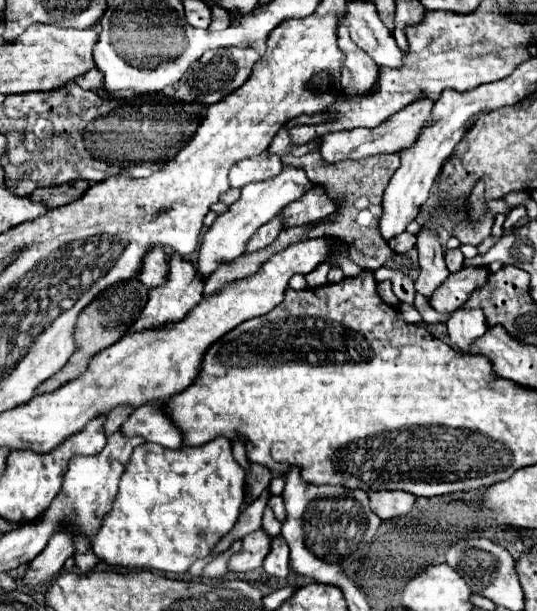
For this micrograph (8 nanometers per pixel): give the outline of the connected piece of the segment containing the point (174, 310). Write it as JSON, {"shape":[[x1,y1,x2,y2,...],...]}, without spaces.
{"shape":[[171,255,169,257,169,277,165,285,159,285,149,291,149,303,145,305,145,309,141,311,141,317,137,319,137,323,133,323,129,331,133,333,133,331,143,331,143,329,159,327,165,323,181,321,203,299,203,287,205,287,205,279,201,279,201,275,197,273,197,267,179,255]]}

